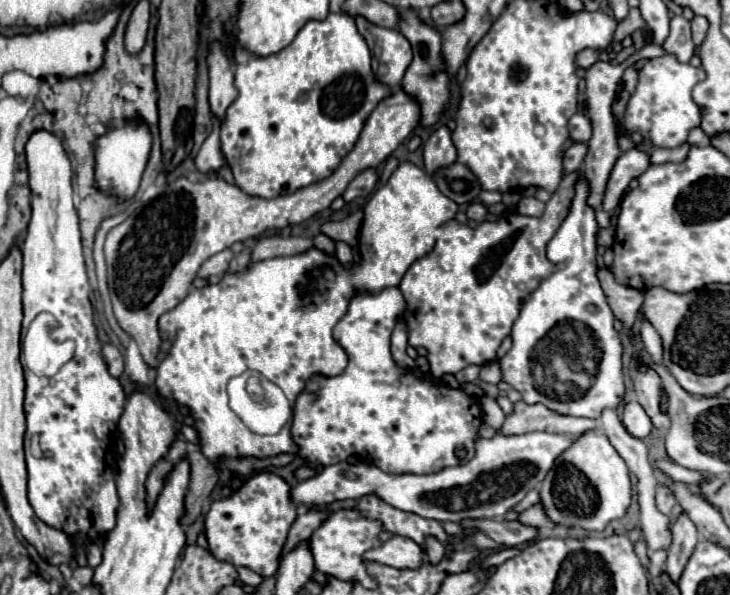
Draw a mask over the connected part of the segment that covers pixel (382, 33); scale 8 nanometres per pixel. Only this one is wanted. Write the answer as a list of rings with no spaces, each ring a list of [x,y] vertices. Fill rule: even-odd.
[[[363,16],[355,18],[359,34],[371,48],[371,68],[377,82],[395,90],[413,60],[411,44],[399,30],[369,24]]]

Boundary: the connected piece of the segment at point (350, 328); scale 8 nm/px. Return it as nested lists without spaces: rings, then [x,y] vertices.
[[[385,288],[375,296],[359,294],[349,302],[347,314],[333,328],[335,342],[349,358],[347,368],[339,376],[315,374],[295,402],[291,434],[299,446],[299,456],[307,464],[331,466],[349,456],[359,456],[363,462],[377,464],[387,474],[435,474],[449,466],[467,464],[473,458],[473,446],[483,422],[481,404],[463,390],[445,386],[441,380],[423,378],[413,370],[401,368],[391,356],[389,338],[403,310],[405,298],[399,288]]]

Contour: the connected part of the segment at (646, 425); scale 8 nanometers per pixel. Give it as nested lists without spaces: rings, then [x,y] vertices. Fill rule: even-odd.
[[[629,402],[625,404],[625,412],[623,412],[623,424],[627,428],[629,434],[633,434],[635,438],[645,438],[651,434],[653,424],[651,418],[645,414],[643,406],[639,402]]]

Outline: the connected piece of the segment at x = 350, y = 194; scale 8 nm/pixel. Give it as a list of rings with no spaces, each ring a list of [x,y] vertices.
[[[367,168],[363,172],[359,172],[347,186],[347,190],[343,192],[343,198],[345,202],[351,202],[353,198],[359,198],[359,196],[369,196],[377,184],[377,170],[375,168]]]

